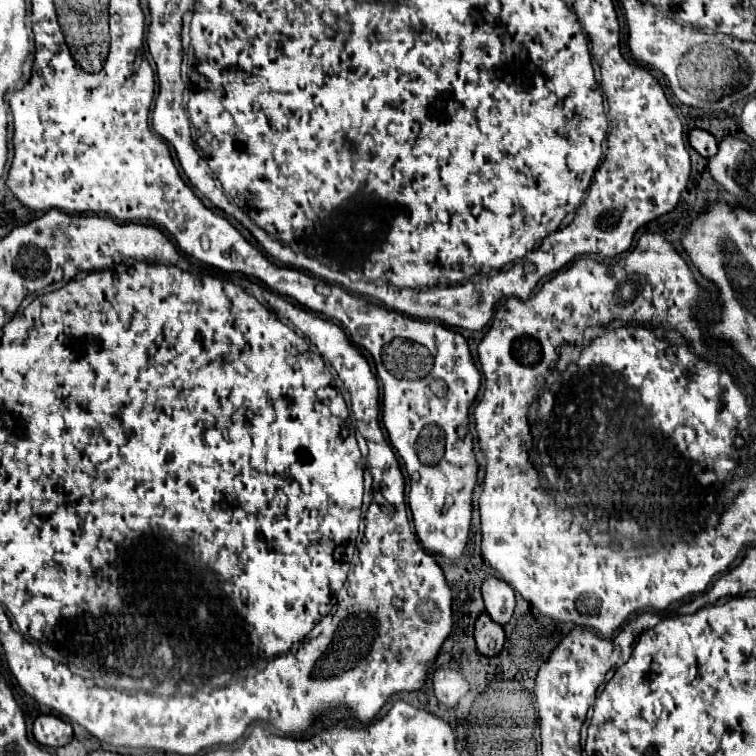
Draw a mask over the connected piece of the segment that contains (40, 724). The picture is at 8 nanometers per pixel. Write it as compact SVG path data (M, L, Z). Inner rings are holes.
M38 716L34 722L34 738L40 746L60 748L72 740L72 726L58 716Z

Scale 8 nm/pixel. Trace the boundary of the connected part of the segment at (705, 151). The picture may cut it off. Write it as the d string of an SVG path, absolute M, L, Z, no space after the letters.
M690 130L688 134L688 140L690 140L690 146L704 158L712 158L716 156L718 152L718 142L714 140L714 136L706 130Z

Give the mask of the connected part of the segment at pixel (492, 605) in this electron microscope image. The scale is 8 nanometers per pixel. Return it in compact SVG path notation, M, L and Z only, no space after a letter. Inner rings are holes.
M490 576L482 584L482 596L484 596L486 612L490 614L490 618L498 622L500 626L508 624L514 614L514 606L516 606L514 590L504 580Z

